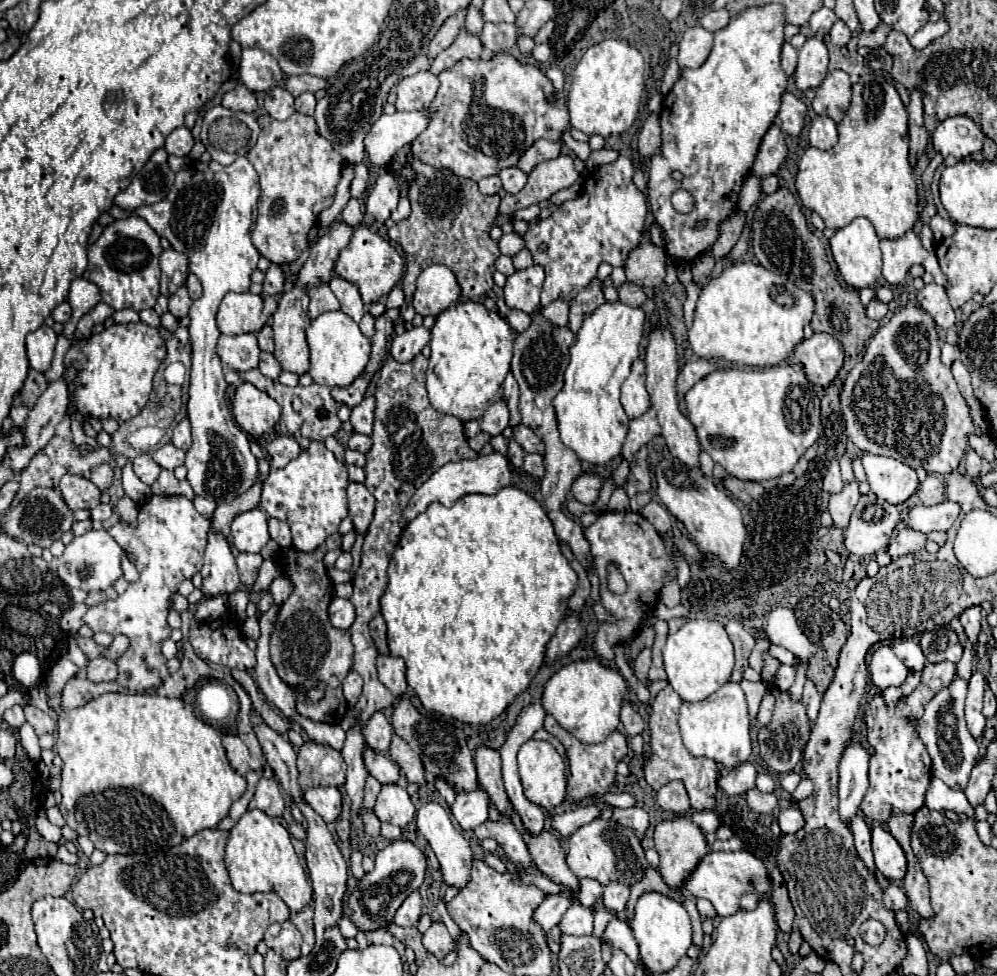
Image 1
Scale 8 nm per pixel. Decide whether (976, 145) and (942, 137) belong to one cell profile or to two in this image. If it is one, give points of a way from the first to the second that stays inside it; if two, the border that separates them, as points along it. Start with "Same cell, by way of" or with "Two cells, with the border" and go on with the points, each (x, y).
Same cell, by way of (959, 140)

